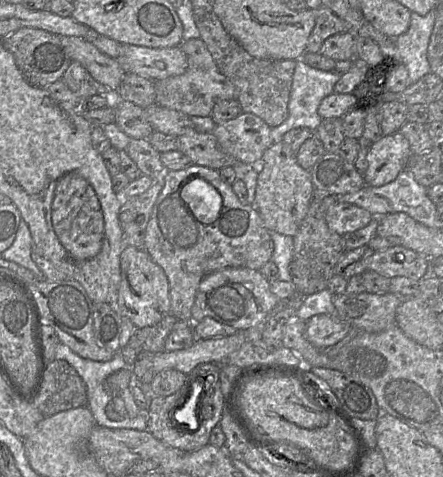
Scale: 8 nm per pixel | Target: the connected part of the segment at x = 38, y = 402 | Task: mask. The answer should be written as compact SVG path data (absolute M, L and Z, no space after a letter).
M52 360L33 404L44 417L86 406L85 383L66 361Z

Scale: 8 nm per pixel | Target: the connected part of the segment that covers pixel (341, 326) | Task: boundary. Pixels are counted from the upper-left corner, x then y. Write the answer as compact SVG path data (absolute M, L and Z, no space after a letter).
M318 314L306 321L305 338L316 348L327 348L343 339L351 326L336 315Z

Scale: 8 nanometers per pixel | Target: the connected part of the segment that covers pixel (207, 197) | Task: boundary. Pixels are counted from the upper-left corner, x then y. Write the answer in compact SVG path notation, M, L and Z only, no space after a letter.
M190 164L182 170L165 171L155 180L161 180L163 188L146 227L144 250L163 269L168 279L170 314L179 321L192 322L191 309L198 286L204 277L225 268L259 270L271 261L274 243L256 209L252 205L240 203L232 186L221 179L219 170Z

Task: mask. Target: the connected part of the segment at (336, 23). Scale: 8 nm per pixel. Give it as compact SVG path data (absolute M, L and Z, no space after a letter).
M323 6L315 10L315 20L315 27L307 42L306 53L319 53L327 38L351 31L351 26L347 22Z

